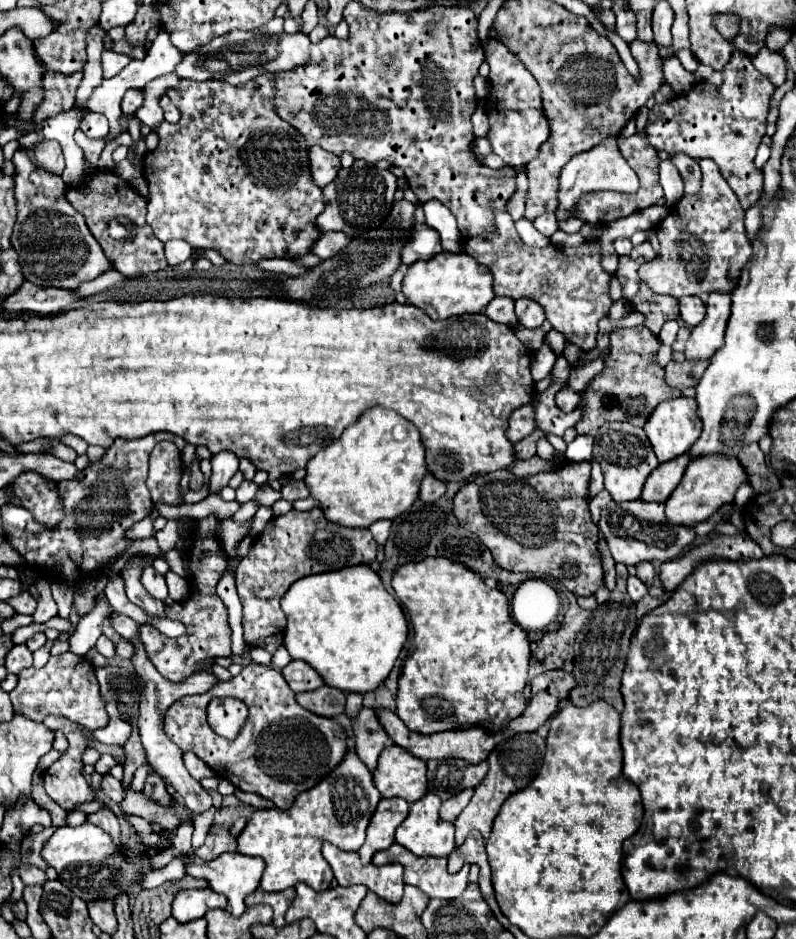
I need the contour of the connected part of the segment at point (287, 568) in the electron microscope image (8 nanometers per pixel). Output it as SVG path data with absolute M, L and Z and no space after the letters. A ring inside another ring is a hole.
M314 508L308 512L292 510L284 516L272 518L266 524L264 532L252 544L250 552L240 560L238 570L236 570L236 588L238 588L242 608L244 608L242 626L244 626L246 644L254 646L258 640L264 640L286 628L286 616L280 608L280 598L286 594L286 590L290 588L292 582L296 582L298 578L310 576L310 574L320 574L320 572L340 570L340 568L362 564L362 562L372 562L376 558L376 550L378 550L378 544L372 538L370 530L360 532L360 530L330 526L324 520L320 508ZM318 530L332 530L334 534L340 534L338 540L340 540L340 544L344 544L344 548L338 554L330 556L326 552L326 544L324 544L324 550L316 552L314 536ZM346 540L350 540L350 542L346 544Z

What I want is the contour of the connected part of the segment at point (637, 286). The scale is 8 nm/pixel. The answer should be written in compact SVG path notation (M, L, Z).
M642 242L640 246L634 246L634 250L628 256L620 256L614 276L622 284L624 300L630 302L634 310L642 312L648 322L660 322L660 324L646 324L658 336L658 332L666 320L680 316L680 312L678 312L680 304L676 298L660 296L654 290L648 290L648 284L640 282L638 268L656 256L654 250L652 250L652 254L648 254L648 246L650 244Z

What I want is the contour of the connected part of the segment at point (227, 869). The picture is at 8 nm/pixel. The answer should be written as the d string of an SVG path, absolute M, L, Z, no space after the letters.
M226 852L226 854L210 860L210 862L204 862L196 856L192 856L186 872L194 878L204 878L214 892L224 894L228 898L228 912L232 916L240 916L246 910L244 898L260 886L260 878L262 878L262 872L264 872L264 860L256 858L256 856L244 856L244 854L238 854L238 852Z

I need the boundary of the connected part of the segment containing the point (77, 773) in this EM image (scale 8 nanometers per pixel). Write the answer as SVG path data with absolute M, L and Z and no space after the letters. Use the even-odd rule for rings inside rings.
M46 716L44 718L44 726L48 726L50 730L62 730L64 732L64 736L68 738L68 750L44 772L44 788L46 788L46 792L48 792L48 796L54 800L54 802L58 802L64 810L72 810L74 806L78 806L78 804L84 804L84 802L92 802L94 800L94 792L92 792L92 788L90 788L90 784L86 782L86 778L84 778L84 774L82 774L82 768L84 768L84 764L82 764L82 754L84 754L84 750L90 746L90 738L84 734L84 730L80 728L80 726L76 726L76 722L70 722L68 718L64 718L64 716Z

